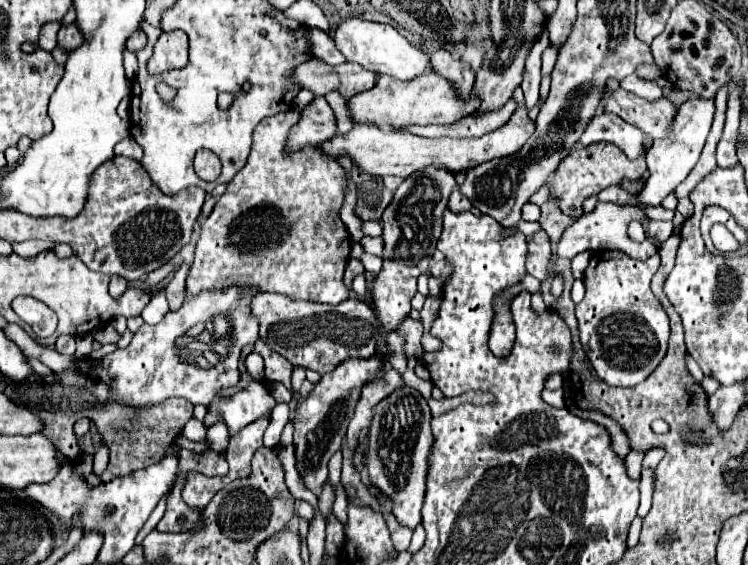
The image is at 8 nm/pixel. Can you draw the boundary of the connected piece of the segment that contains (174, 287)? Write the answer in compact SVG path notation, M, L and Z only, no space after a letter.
M182 263L180 269L174 273L172 281L166 285L166 297L168 297L170 309L178 309L184 303L184 297L186 297L184 295L184 281L186 281L188 269L190 269L190 265L188 263Z

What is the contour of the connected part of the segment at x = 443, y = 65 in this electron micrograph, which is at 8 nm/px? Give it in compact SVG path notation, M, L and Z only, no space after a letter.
M440 49L430 57L430 63L434 67L434 73L448 79L454 85L456 95L466 101L472 95L472 85L474 85L474 73L470 71L470 65L464 61L454 59L448 51Z

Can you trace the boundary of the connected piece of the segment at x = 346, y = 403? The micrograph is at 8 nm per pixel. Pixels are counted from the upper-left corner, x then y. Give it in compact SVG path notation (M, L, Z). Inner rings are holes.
M372 355L368 359L346 359L334 371L322 375L310 395L298 405L294 415L294 447L296 447L296 467L314 495L320 497L324 483L328 479L328 461L342 447L346 427L354 415L354 407L362 395L362 387L378 377L384 369L382 357Z

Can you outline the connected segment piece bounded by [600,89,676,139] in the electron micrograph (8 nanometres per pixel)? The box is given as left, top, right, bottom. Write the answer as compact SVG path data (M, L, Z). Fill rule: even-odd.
M618 89L614 93L604 91L600 109L606 109L608 113L616 113L624 121L640 127L646 135L660 139L662 135L666 135L666 127L670 125L670 119L674 119L676 105L668 97L646 101L630 91Z

